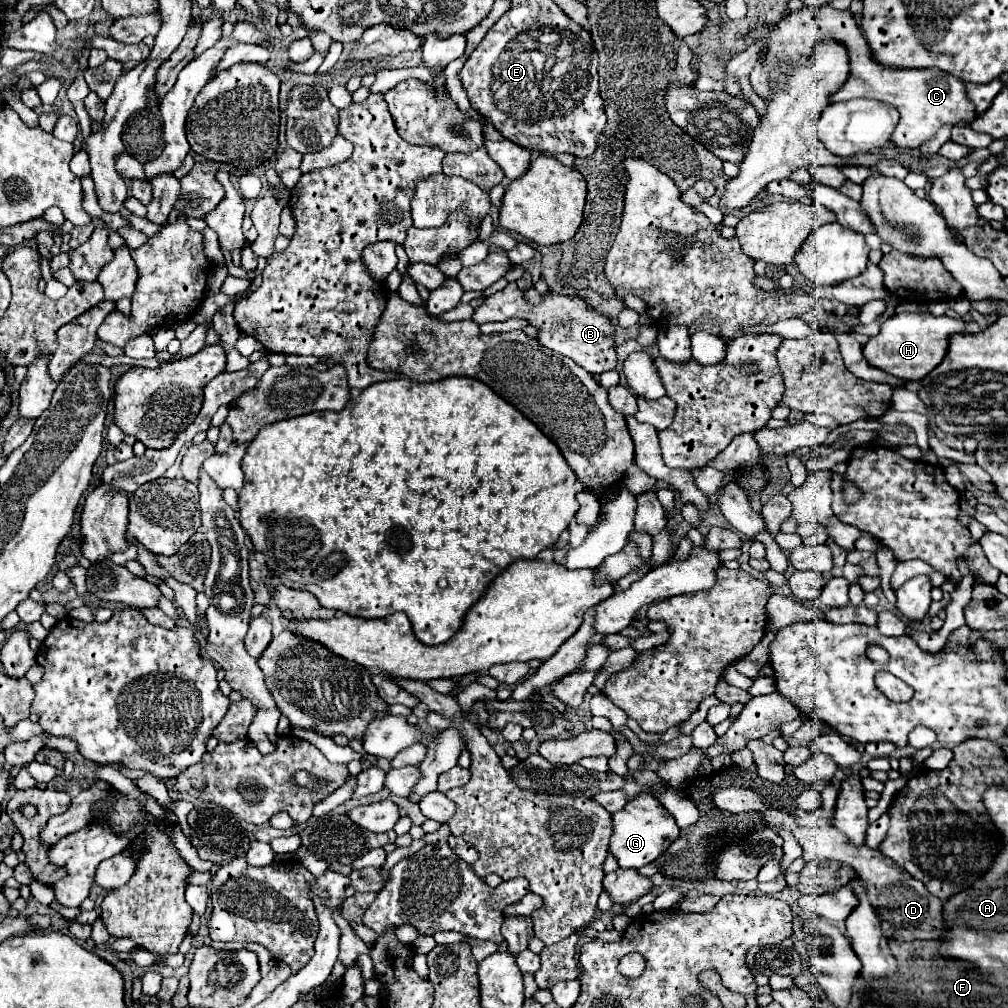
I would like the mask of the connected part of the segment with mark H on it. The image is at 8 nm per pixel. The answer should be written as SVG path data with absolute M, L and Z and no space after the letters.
M900 312L882 322L880 332L870 336L862 352L866 360L902 380L922 380L930 370L934 370L948 350L948 336L954 332L964 332L964 322L950 316L934 316L930 312Z

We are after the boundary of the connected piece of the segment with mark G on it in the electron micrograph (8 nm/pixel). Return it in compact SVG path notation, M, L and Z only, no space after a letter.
M638 794L636 798L630 798L622 810L612 814L612 828L610 854L618 860L620 868L640 868L656 860L680 836L674 816L652 794Z

